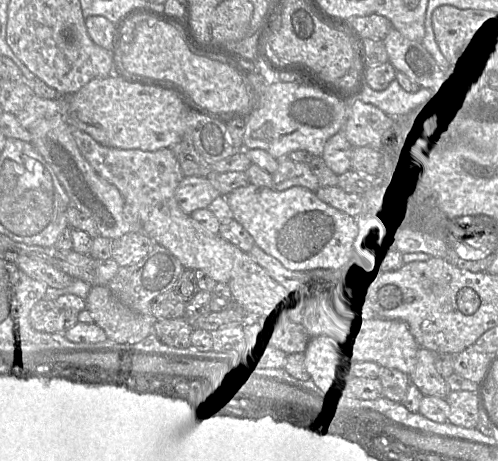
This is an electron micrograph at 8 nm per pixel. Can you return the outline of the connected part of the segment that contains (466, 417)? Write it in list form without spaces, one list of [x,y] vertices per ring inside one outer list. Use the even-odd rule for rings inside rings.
[[[450,391],[446,400],[449,422],[463,428],[477,428],[479,407],[474,392]]]

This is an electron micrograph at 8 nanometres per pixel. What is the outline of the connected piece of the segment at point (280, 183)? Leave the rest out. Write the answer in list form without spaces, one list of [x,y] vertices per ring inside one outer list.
[[[287,157],[276,160],[279,162],[278,168],[272,174],[275,191],[285,191],[299,186],[315,193],[320,187],[317,177],[312,173],[308,164],[292,162]]]

